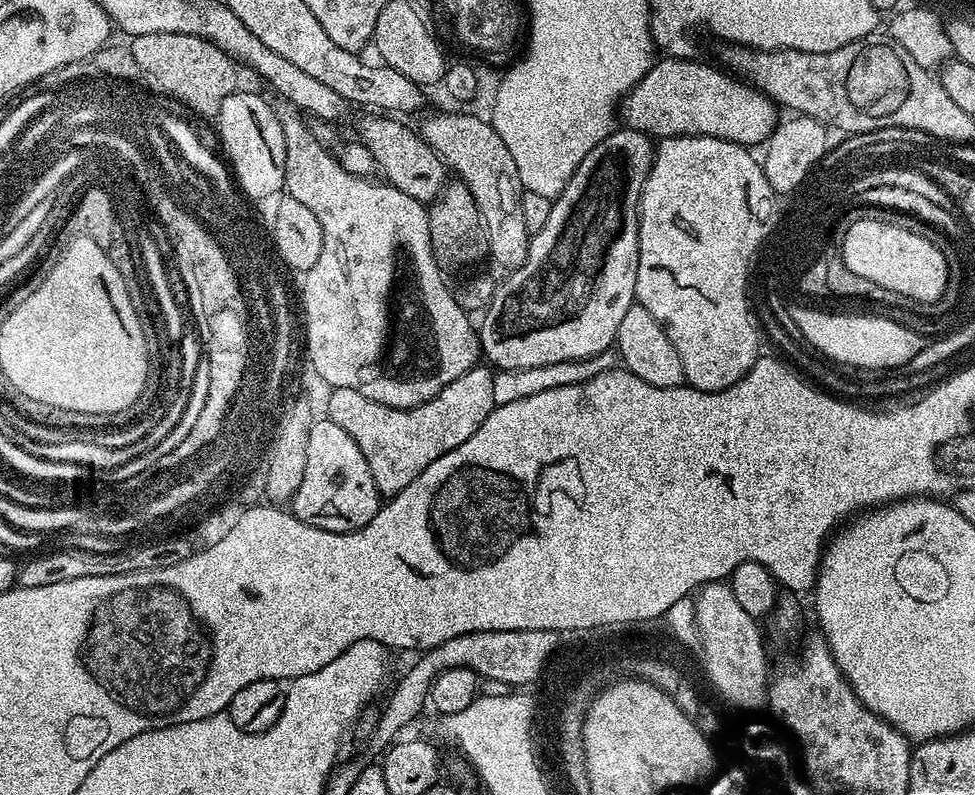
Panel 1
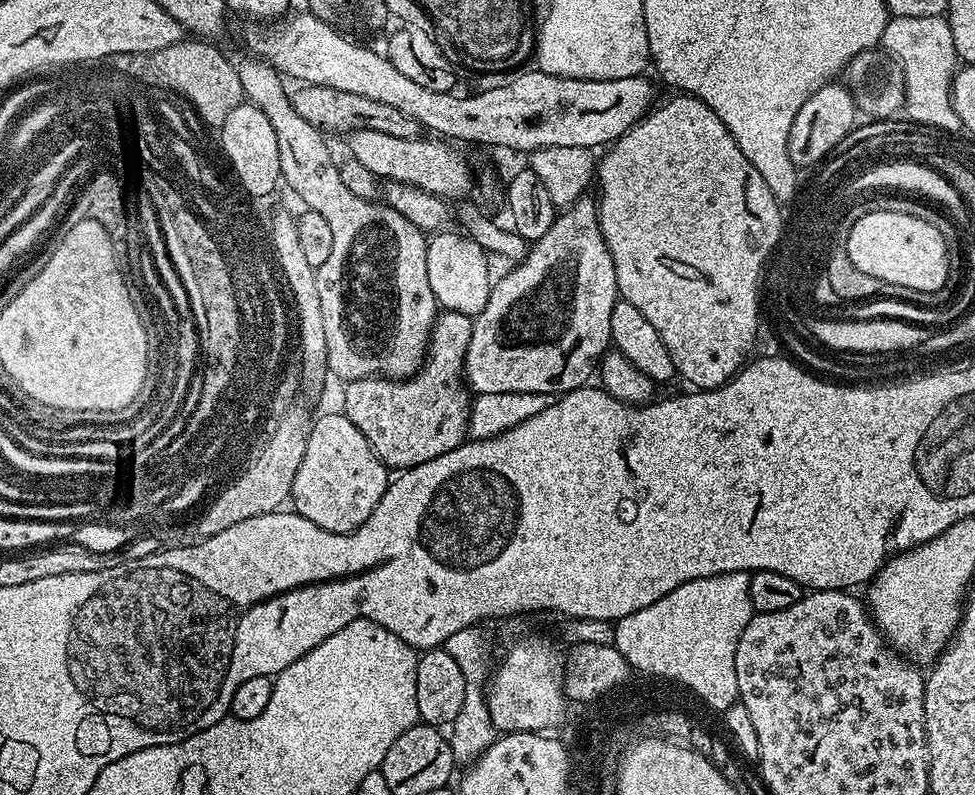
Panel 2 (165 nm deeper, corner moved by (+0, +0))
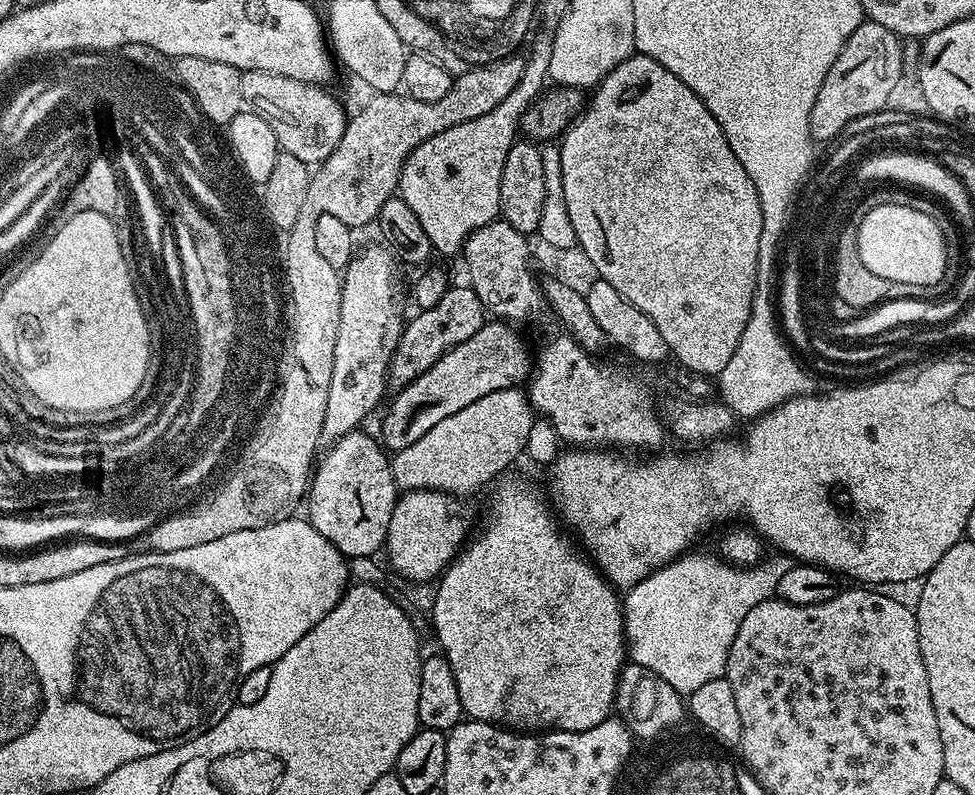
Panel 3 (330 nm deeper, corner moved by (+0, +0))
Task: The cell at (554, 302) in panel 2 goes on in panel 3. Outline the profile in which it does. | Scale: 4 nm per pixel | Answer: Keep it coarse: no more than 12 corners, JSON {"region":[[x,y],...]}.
{"region":[[486,322],[403,385],[380,440],[397,452],[494,390],[534,356]]}

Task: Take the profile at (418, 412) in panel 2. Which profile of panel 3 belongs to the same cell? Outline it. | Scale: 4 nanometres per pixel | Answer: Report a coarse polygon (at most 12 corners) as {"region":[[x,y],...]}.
{"region":[[471,286],[449,287],[404,326],[388,367],[403,386],[486,323]]}

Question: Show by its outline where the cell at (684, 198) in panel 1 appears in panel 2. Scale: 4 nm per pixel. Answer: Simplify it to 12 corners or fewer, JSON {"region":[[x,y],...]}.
{"region":[[672,94],[599,157],[619,299],[728,383],[779,207]]}

